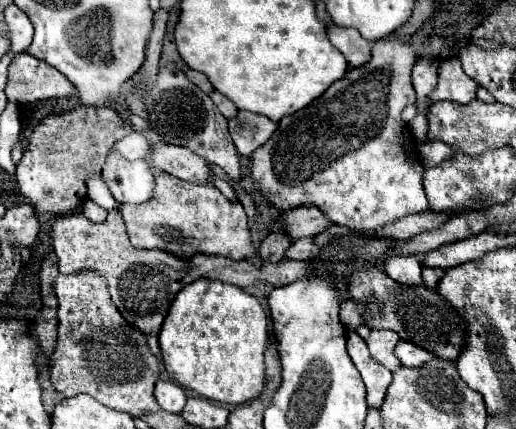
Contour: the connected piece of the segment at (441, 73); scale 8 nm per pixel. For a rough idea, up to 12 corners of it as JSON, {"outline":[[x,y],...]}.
{"outline":[[444,60],[428,106],[438,100],[470,104],[478,84],[460,60]]}

